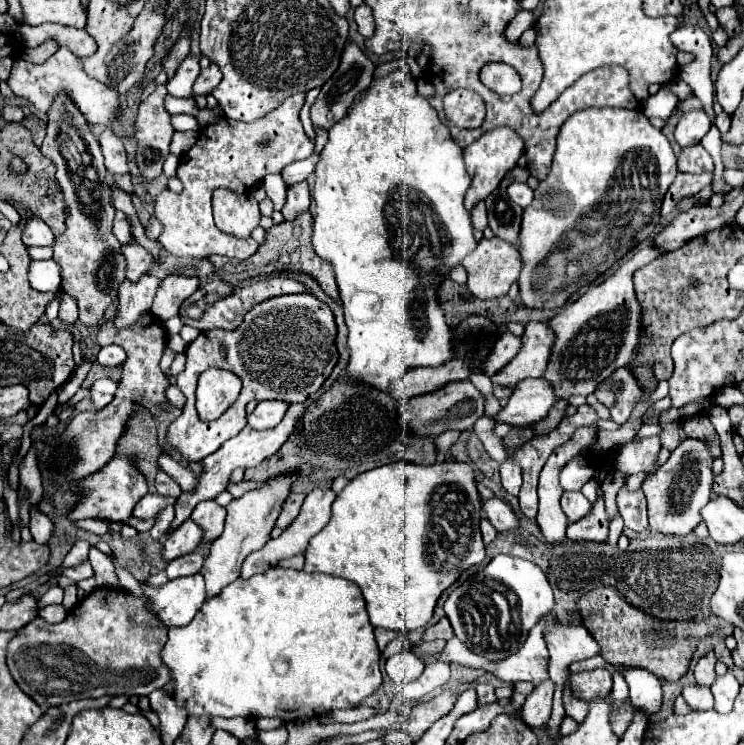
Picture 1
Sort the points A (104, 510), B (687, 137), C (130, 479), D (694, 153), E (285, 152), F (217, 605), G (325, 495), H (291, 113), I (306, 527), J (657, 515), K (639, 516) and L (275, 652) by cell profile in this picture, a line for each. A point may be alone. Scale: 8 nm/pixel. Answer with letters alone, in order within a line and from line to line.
A C
B
D
E H
F L
G I
J
K

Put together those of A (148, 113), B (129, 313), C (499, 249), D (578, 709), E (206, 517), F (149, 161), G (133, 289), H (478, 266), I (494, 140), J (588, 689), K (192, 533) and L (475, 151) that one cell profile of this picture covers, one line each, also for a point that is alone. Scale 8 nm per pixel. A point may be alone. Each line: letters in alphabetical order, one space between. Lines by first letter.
A F
B G
C H
D
E
I L
J
K

